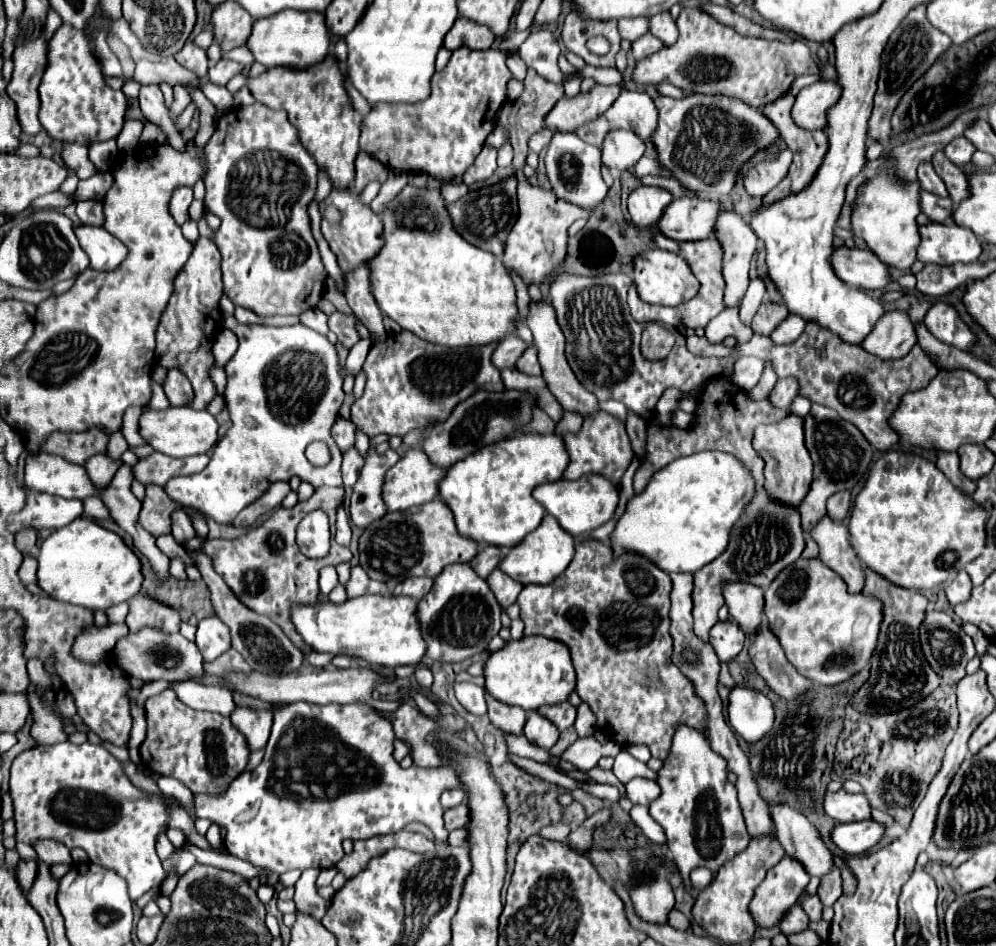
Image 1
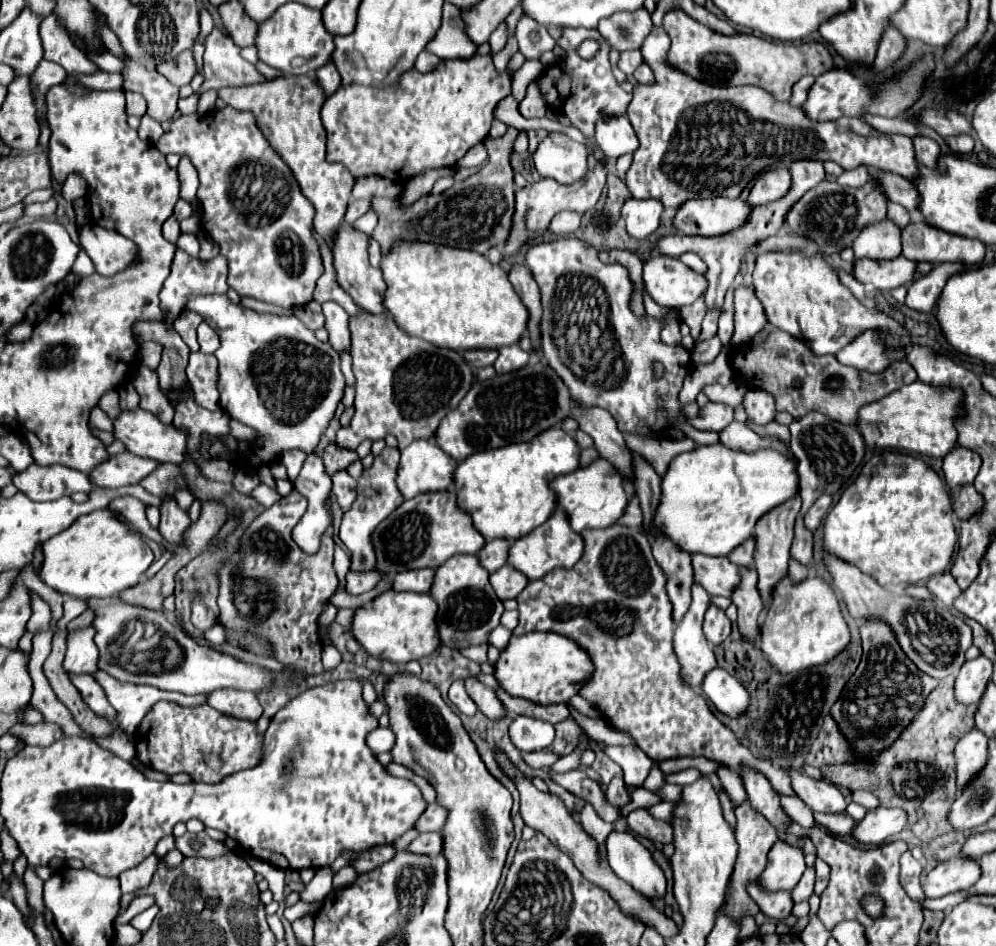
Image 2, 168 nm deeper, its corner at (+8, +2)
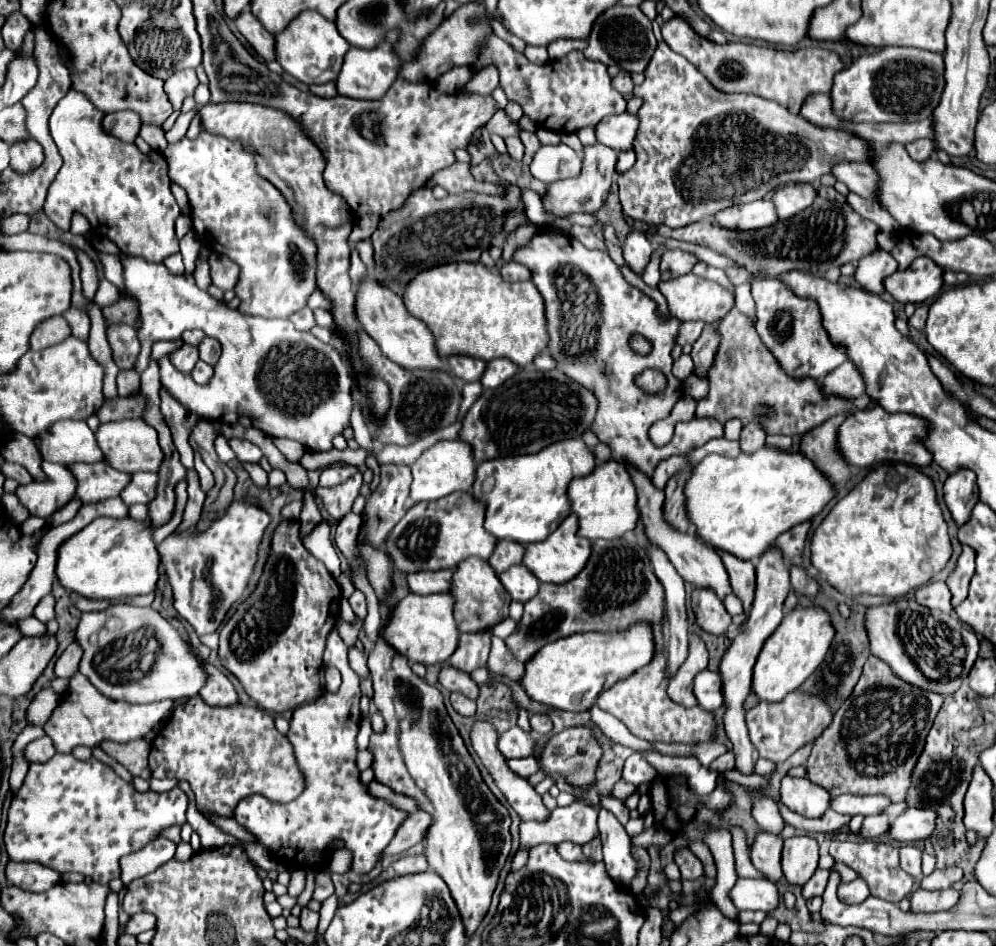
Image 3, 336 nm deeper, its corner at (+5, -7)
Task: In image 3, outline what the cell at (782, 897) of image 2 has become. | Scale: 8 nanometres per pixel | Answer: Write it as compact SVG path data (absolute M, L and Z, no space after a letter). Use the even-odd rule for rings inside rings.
M739 878L729 892L729 898L737 910L763 910L767 914L773 912L779 904L777 886L769 880L753 878Z

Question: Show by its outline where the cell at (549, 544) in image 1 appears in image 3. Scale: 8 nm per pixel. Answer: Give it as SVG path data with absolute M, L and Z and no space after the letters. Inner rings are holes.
M569 514L565 518L565 522L543 542L535 542L527 546L523 564L527 568L531 568L531 572L541 580L541 582L551 582L551 584L565 584L567 580L573 580L587 564L589 556L591 556L591 542L587 538L579 538L577 536L577 516Z

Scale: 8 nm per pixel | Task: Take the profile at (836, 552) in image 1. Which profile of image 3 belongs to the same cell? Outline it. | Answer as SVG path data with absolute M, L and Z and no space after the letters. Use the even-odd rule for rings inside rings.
M899 598L893 604L869 608L865 626L869 632L871 654L885 660L895 676L917 688L951 694L963 684L973 662L977 660L979 640L967 624L961 624L955 614L929 610L913 598Z

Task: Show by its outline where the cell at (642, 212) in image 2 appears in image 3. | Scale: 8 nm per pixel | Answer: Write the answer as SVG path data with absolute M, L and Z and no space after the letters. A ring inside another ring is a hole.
M633 230L623 246L623 258L627 262L627 266L637 274L641 276L645 266L649 264L651 260L651 254L653 254L653 246L649 244L649 240L645 238L645 234L641 230Z

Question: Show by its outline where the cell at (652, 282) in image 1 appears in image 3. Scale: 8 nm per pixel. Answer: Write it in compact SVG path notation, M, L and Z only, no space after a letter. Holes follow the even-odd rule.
M685 274L679 278L667 280L667 282L659 282L659 290L667 298L671 316L675 316L681 322L703 320L705 324L711 324L711 322L723 320L723 316L735 306L735 296L727 288L723 288L721 284L717 284L713 280L699 278L695 274Z

